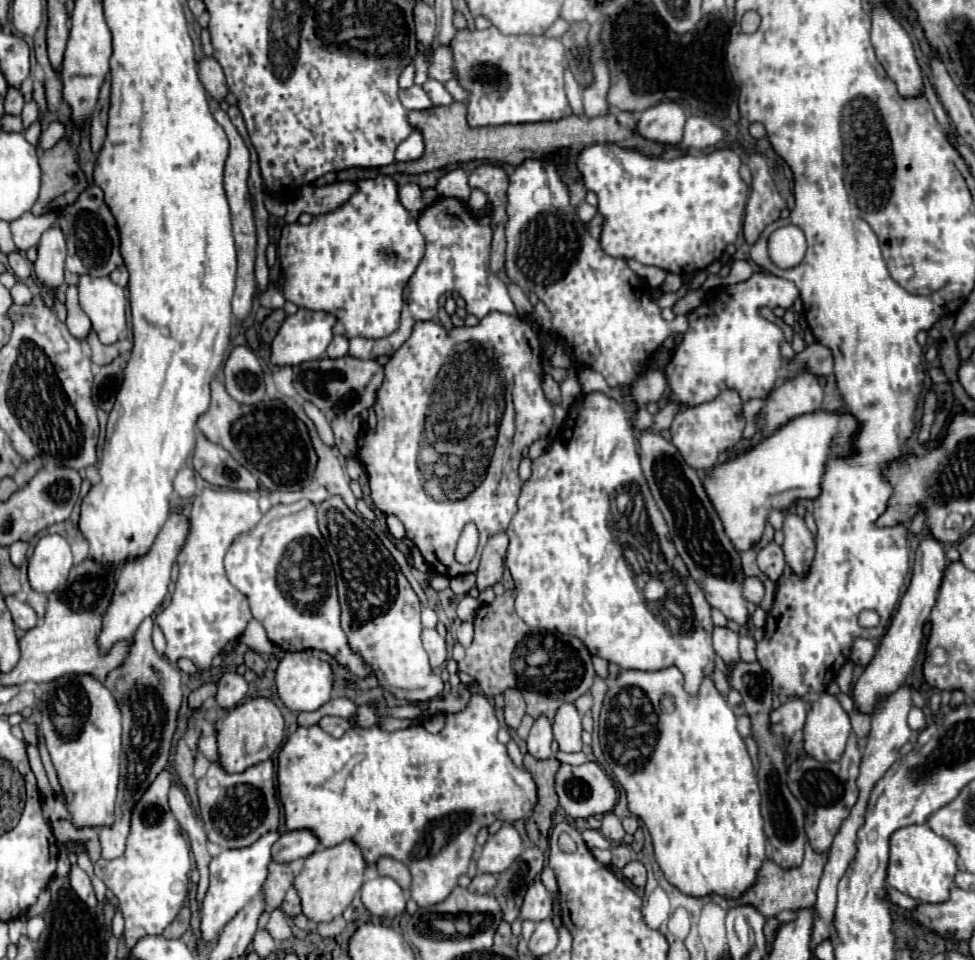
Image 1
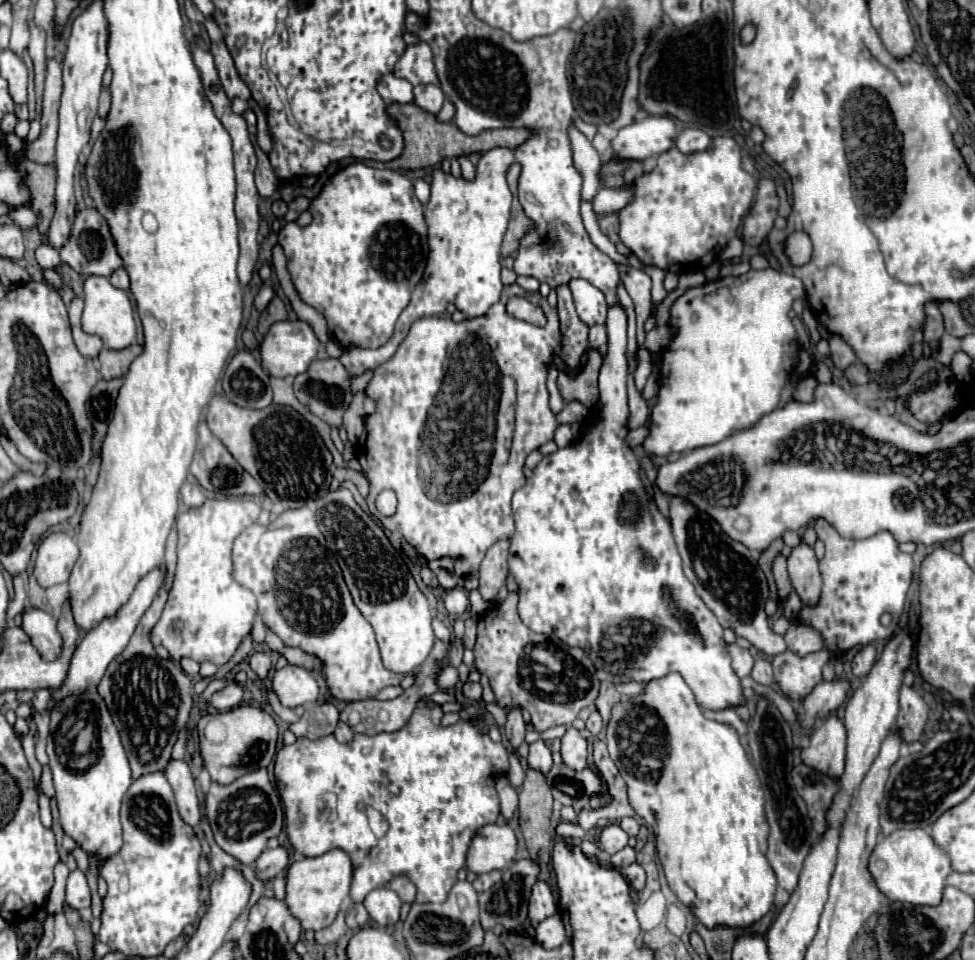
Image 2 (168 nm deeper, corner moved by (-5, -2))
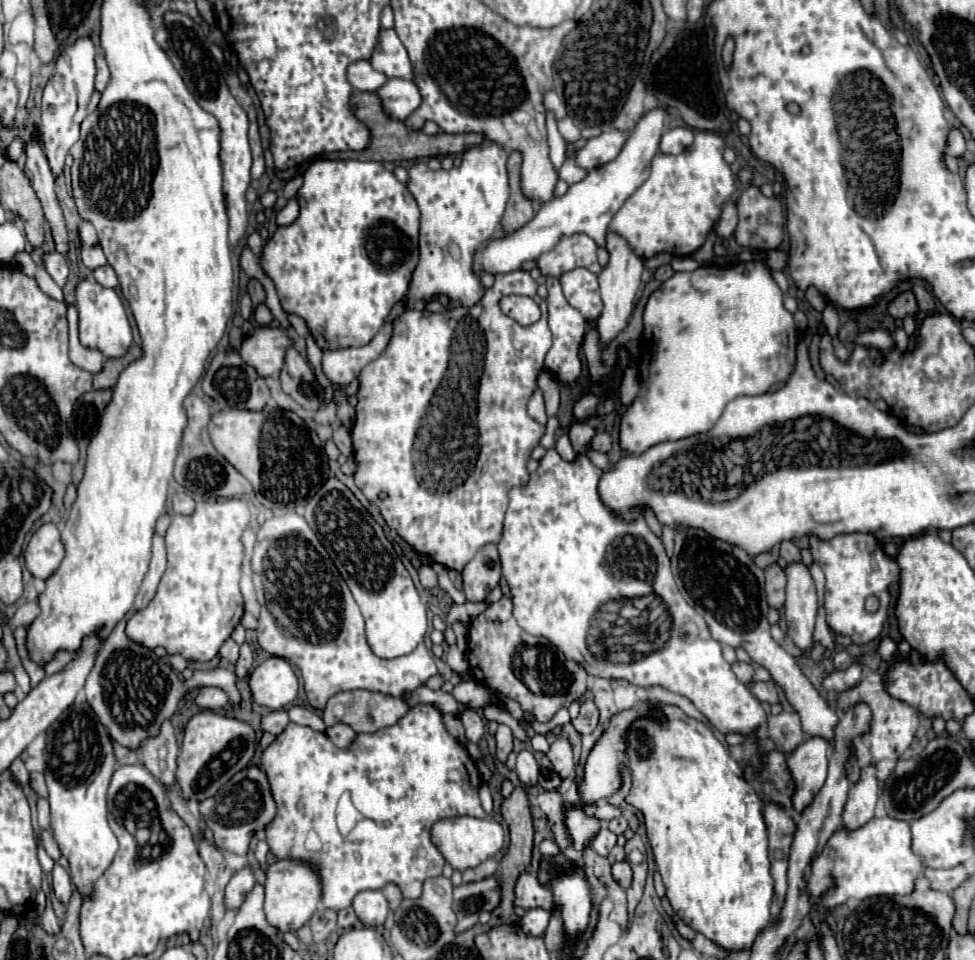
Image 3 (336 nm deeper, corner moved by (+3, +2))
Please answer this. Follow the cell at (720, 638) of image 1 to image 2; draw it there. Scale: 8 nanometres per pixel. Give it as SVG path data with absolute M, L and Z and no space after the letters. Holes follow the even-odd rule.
M727 644L727 652L731 656L731 662L733 662L733 670L739 678L745 678L749 676L751 668L753 668L753 656L749 654L749 650L741 648L739 644Z

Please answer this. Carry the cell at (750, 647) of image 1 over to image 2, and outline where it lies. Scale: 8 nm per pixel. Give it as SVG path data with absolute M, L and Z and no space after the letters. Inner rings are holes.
M761 656L755 660L753 670L751 670L751 678L763 686L771 686L773 684L773 670L771 670L771 662L769 658Z

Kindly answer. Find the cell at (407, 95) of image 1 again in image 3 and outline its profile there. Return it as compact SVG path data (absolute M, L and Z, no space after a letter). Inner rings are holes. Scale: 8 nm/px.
M357 60L355 64L351 64L351 68L347 68L347 80L359 92L375 92L385 84L387 76L373 70L367 60Z

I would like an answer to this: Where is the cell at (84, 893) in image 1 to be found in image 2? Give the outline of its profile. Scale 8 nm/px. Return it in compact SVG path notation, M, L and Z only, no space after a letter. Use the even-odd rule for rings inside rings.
M73 870L67 878L67 896L65 896L67 904L75 910L81 908L89 908L91 906L91 890L87 884L87 878L83 874L83 870Z

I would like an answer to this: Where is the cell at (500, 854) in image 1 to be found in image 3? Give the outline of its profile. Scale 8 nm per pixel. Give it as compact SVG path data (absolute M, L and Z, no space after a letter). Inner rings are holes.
M459 816L459 818L447 818L439 820L431 828L431 840L443 854L443 858L451 864L453 870L467 870L473 866L479 866L487 858L493 858L505 844L505 832L493 818L471 818L471 816Z

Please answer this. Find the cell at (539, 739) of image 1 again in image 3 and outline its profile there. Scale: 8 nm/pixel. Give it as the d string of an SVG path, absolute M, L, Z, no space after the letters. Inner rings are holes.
M521 750L517 754L517 776L525 786L535 786L539 778L539 766L531 750Z

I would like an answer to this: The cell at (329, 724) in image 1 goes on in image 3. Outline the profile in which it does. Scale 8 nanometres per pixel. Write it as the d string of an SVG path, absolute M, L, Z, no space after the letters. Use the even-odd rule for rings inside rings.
M335 724L335 726L331 726L331 728L327 728L325 730L325 734L331 738L331 742L337 746L337 748L341 748L341 750L345 750L345 748L349 748L351 744L353 744L353 740L355 740L355 732L353 732L353 728L351 726L347 726L347 724Z

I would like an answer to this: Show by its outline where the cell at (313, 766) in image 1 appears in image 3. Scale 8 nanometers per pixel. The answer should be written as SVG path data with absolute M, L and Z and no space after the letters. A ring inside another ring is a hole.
M431 704L413 706L397 724L385 726L373 734L357 734L355 742L347 750L339 750L323 732L289 722L289 726L275 736L275 740L263 750L261 766L269 778L271 794L277 804L277 814L267 824L267 844L279 860L303 860L315 866L319 872L319 882L323 884L321 904L329 910L349 908L355 894L363 890L381 890L385 884L393 882L401 888L405 898L419 898L423 882L441 874L445 858L437 848L433 848L429 838L429 828L433 822L445 816L475 816L481 818L479 802L479 774L469 758L467 750L445 730L441 712ZM453 784L459 784L461 790L455 792ZM343 792L353 794L353 802L361 812L373 812L371 820L385 822L385 842L371 838L355 840L343 836L337 830L335 808ZM315 832L315 850L309 846L309 836Z

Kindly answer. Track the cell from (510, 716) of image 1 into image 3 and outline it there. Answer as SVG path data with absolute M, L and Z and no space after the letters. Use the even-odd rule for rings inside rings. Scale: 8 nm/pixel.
M499 724L499 730L497 730L497 734L495 734L495 742L497 742L497 752L495 752L495 756L497 756L497 760L499 760L501 764L505 764L509 752L513 750L513 734L511 734L511 728L505 726L505 724Z

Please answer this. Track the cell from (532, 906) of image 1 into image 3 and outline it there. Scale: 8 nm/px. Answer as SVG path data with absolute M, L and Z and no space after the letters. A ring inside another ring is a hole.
M519 876L515 884L515 906L521 906L525 910L553 910L553 894L549 892L549 888L541 886L535 876Z

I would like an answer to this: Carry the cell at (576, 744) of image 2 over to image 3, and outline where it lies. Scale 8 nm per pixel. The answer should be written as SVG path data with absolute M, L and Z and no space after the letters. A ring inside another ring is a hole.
M555 738L549 752L547 752L547 758L551 760L555 772L561 776L561 778L567 778L573 768L575 768L575 760L573 760L573 750L571 750L571 744L569 740L565 738Z

